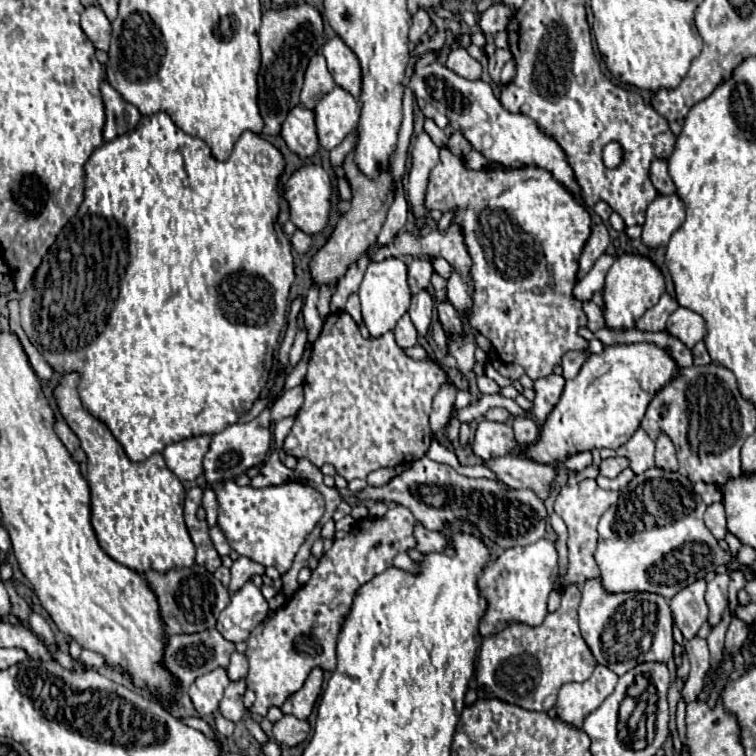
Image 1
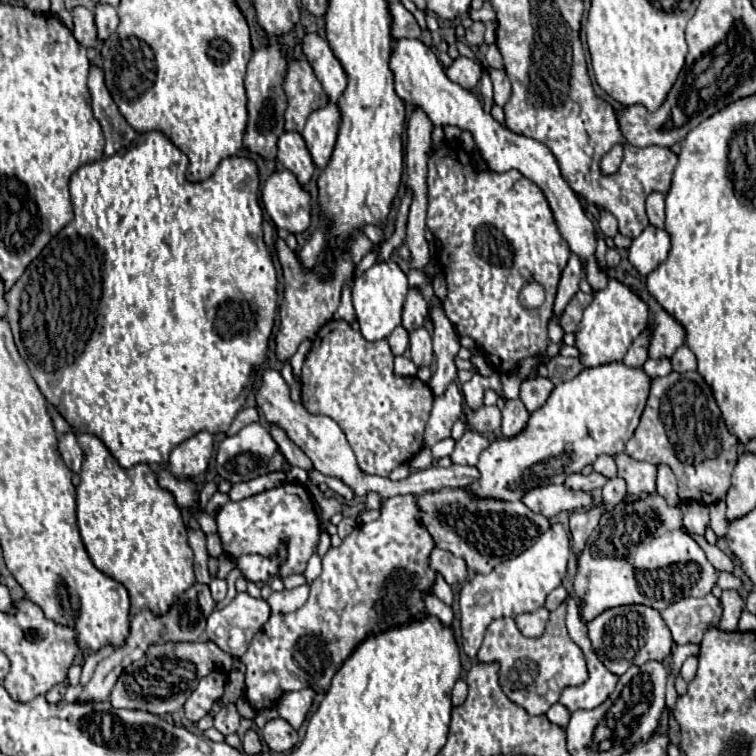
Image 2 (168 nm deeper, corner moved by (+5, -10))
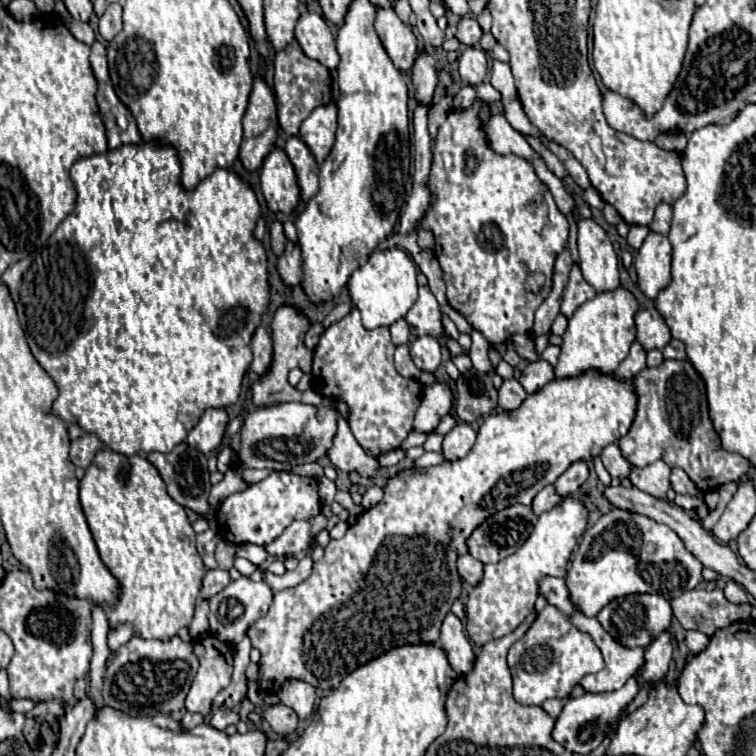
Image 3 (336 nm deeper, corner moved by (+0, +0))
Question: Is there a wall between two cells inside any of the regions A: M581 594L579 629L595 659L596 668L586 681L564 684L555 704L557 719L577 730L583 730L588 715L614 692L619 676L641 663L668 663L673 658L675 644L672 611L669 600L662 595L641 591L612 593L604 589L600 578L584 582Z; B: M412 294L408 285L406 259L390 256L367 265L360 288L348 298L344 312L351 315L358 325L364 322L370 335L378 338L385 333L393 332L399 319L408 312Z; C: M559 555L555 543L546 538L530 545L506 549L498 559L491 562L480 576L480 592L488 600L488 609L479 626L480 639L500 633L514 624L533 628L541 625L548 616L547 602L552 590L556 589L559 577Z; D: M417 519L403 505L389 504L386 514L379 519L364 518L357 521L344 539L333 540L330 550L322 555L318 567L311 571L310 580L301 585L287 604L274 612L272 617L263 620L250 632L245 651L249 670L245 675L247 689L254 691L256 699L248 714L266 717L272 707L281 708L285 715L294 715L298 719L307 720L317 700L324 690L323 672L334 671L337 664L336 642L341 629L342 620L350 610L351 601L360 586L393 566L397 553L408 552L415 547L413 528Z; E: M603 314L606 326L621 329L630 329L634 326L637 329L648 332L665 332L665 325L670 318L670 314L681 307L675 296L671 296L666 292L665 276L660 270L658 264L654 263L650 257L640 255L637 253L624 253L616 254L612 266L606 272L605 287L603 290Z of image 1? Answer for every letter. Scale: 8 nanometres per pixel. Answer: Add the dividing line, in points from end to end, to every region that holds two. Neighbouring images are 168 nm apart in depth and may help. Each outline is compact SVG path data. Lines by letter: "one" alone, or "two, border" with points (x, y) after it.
A: two, border (596, 664), (602, 664), (619, 675)
B: two, border (357, 292), (361, 307), (363, 321)
C: one
D: two, border (323, 671), (316, 666), (307, 675), (301, 687), (281, 707)
E: two, border (665, 292), (634, 323), (635, 325)

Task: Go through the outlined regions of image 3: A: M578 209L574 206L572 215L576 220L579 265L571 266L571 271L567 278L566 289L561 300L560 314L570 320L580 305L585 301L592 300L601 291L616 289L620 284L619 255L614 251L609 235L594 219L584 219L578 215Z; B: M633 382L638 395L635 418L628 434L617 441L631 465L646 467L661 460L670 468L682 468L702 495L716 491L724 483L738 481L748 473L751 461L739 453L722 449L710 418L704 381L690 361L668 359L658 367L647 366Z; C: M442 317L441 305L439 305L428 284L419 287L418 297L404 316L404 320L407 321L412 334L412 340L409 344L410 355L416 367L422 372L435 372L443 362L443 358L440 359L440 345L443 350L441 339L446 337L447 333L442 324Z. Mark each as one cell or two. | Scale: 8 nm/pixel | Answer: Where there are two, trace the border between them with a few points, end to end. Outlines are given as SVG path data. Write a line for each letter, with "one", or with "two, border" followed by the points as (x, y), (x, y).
A: two, border (579, 265), (583, 278), (597, 292)
B: one
C: two, border (412, 337), (429, 334), (440, 339)

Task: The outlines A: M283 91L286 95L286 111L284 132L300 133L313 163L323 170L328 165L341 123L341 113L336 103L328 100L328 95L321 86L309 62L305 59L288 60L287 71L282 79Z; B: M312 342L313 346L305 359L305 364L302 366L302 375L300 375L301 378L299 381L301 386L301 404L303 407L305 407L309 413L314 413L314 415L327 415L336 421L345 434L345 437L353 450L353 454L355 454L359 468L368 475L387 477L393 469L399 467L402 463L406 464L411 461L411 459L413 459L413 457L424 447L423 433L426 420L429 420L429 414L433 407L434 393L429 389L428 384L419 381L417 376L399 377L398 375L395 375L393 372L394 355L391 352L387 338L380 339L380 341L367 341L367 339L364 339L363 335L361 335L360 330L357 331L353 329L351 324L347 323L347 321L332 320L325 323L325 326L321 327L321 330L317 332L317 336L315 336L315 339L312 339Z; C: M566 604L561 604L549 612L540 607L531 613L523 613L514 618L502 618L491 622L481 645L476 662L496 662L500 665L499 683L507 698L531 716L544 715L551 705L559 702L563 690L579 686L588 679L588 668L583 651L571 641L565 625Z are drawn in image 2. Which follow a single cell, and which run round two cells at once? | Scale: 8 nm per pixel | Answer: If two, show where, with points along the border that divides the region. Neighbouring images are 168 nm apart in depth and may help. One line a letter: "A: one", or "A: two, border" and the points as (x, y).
A: two, border (329, 101), (325, 106), (316, 108), (308, 115), (300, 132)
B: one
C: two, border (550, 612), (541, 633), (533, 637), (521, 633), (514, 623), (514, 618)

